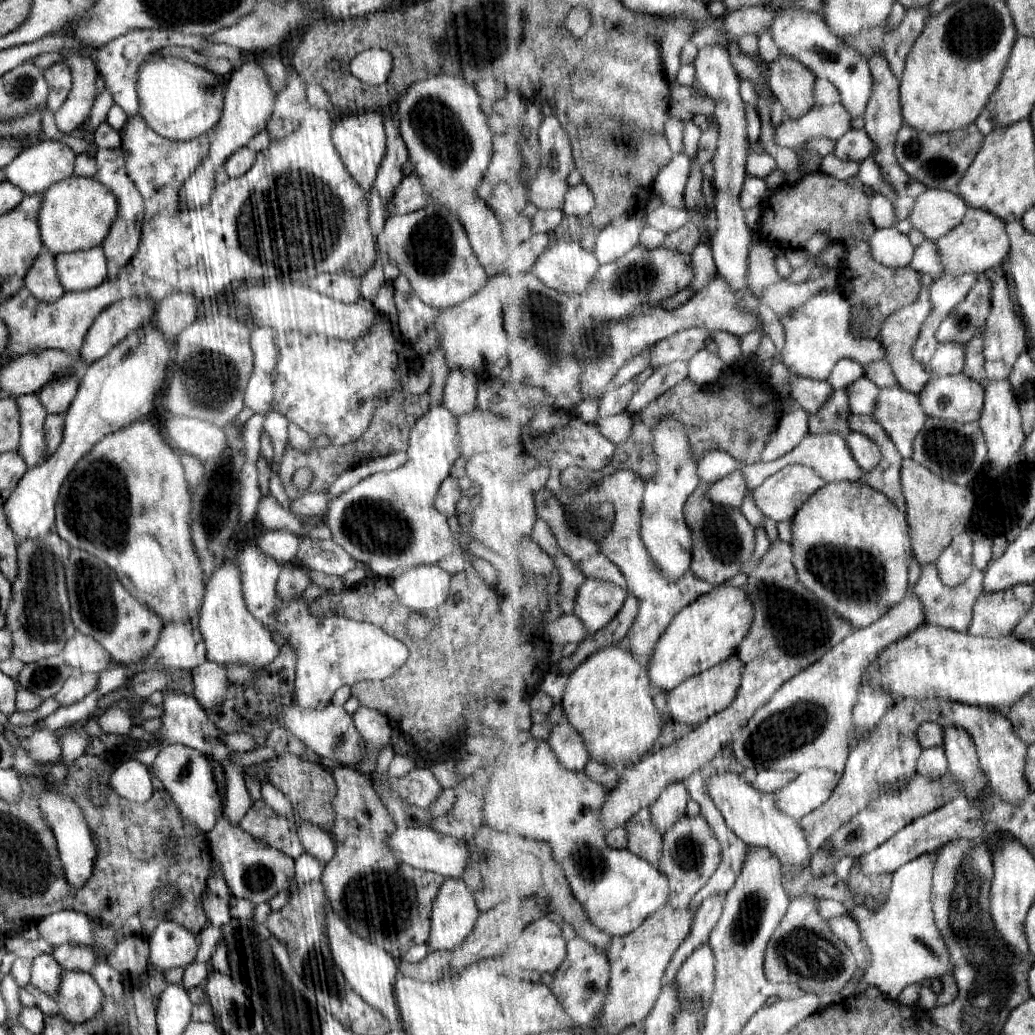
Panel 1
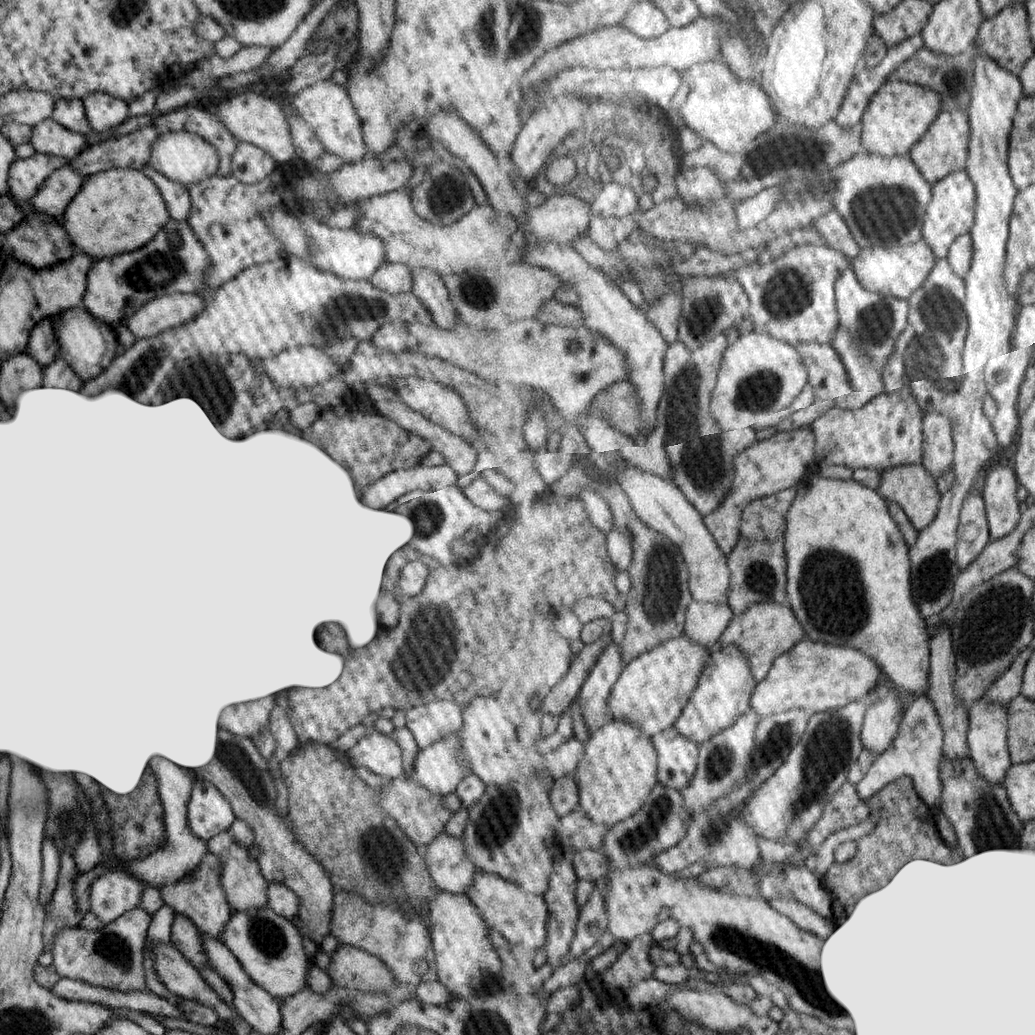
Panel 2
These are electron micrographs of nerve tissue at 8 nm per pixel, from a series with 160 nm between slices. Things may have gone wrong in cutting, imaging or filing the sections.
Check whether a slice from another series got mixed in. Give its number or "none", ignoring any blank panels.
none

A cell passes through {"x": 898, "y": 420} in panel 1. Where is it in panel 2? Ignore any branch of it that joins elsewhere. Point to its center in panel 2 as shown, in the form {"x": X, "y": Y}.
{"x": 828, "y": 375}

